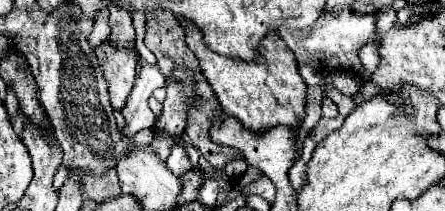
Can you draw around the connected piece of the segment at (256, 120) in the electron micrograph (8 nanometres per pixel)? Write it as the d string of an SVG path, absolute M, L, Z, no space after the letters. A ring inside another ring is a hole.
M180 22L186 30L186 42L190 50L196 54L200 68L214 88L220 106L232 118L240 118L244 126L250 130L268 130L268 126L292 126L294 130L300 128L302 120L306 118L306 96L308 86L298 70L298 60L294 58L292 50L280 40L276 32L270 32L262 44L260 54L264 56L258 62L242 62L236 58L226 58L212 52L204 40L200 30L192 22Z

